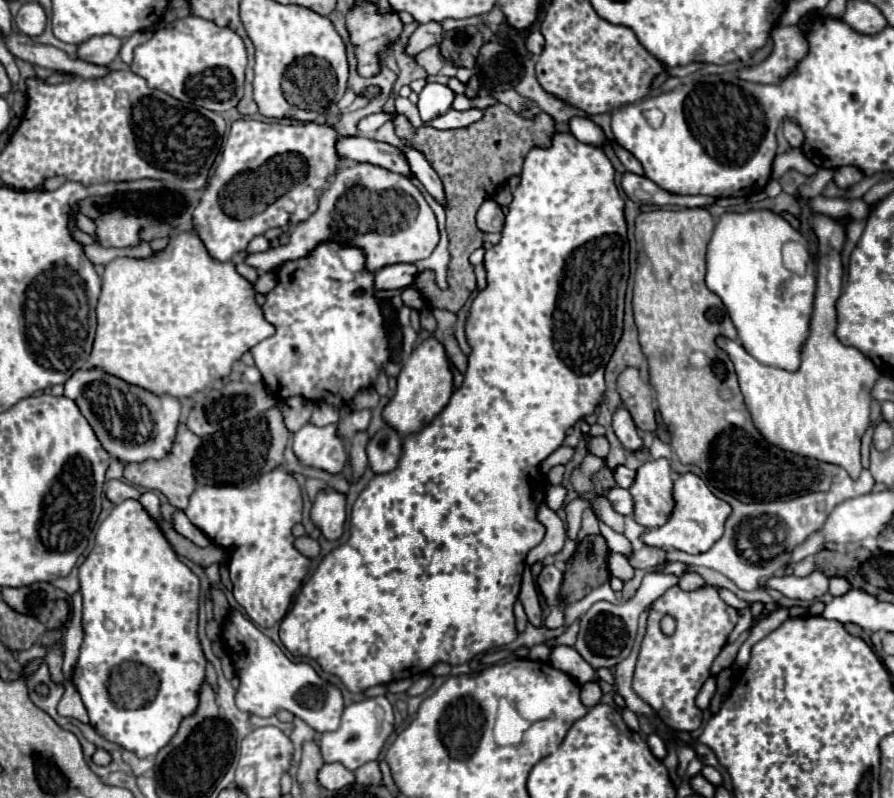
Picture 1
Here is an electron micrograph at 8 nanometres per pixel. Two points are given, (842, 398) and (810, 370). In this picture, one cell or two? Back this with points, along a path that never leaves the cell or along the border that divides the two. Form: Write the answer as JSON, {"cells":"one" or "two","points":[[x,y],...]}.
{"cells":"one","points":[[824,384]]}

